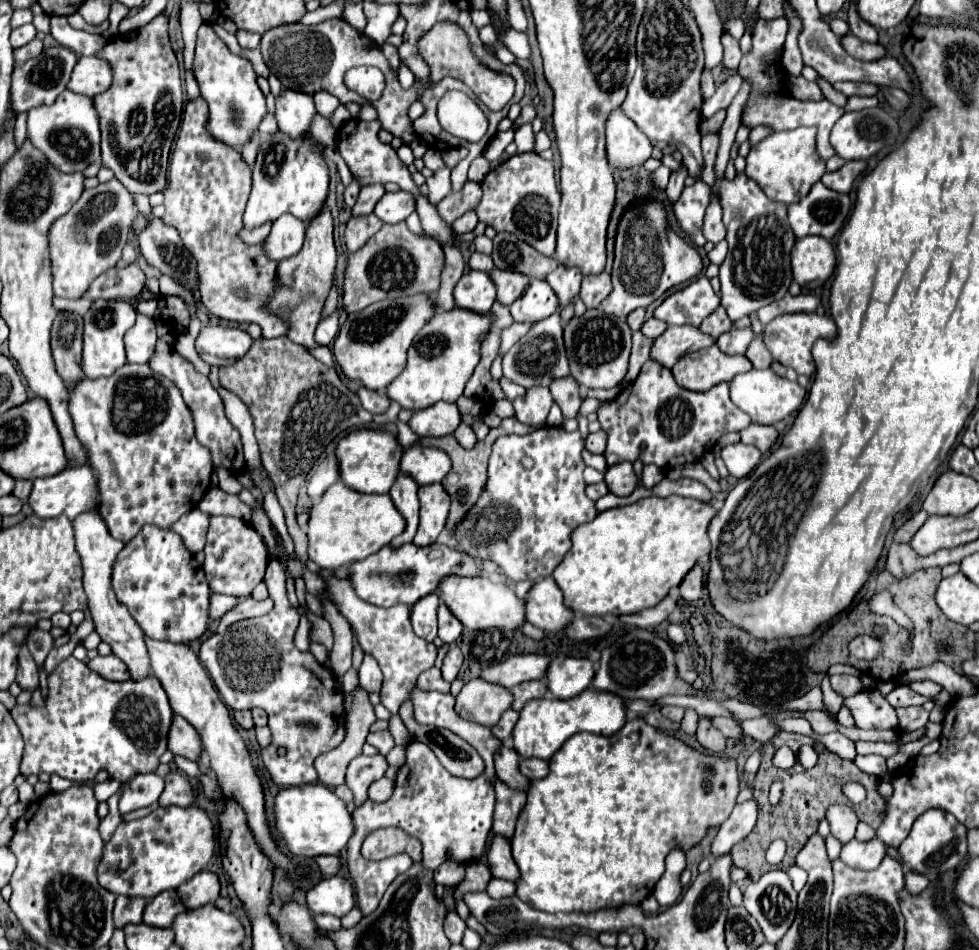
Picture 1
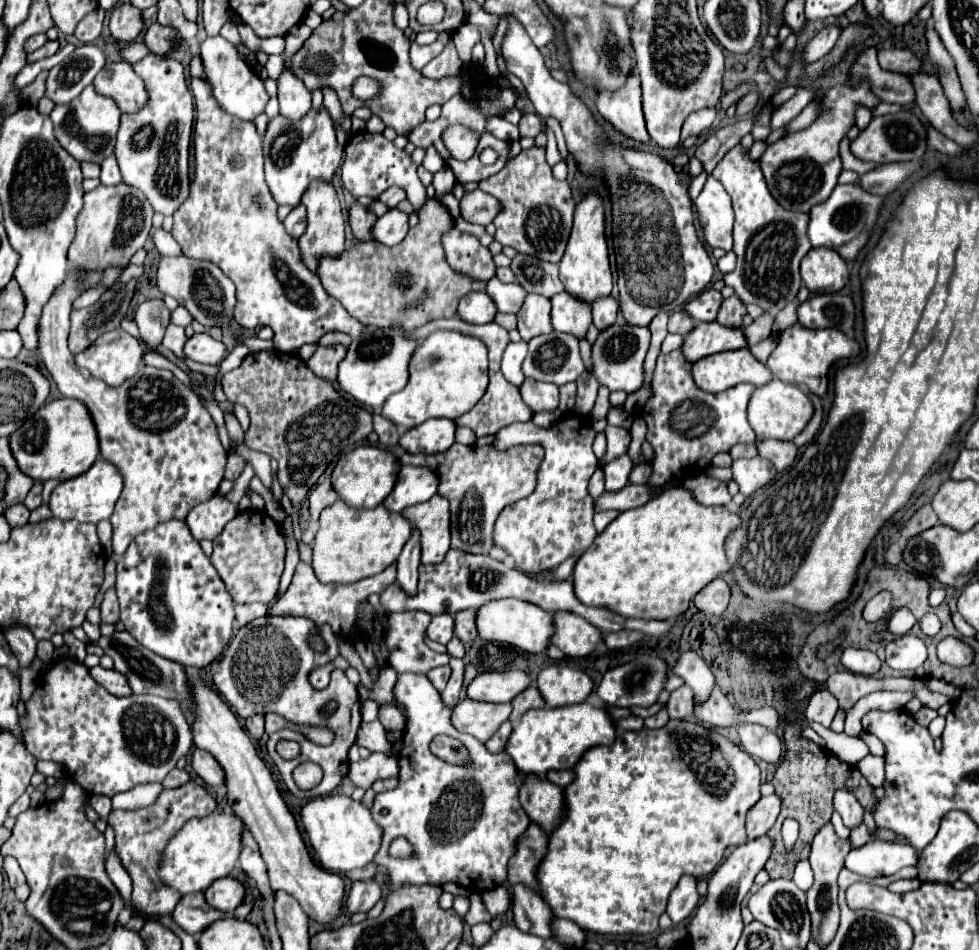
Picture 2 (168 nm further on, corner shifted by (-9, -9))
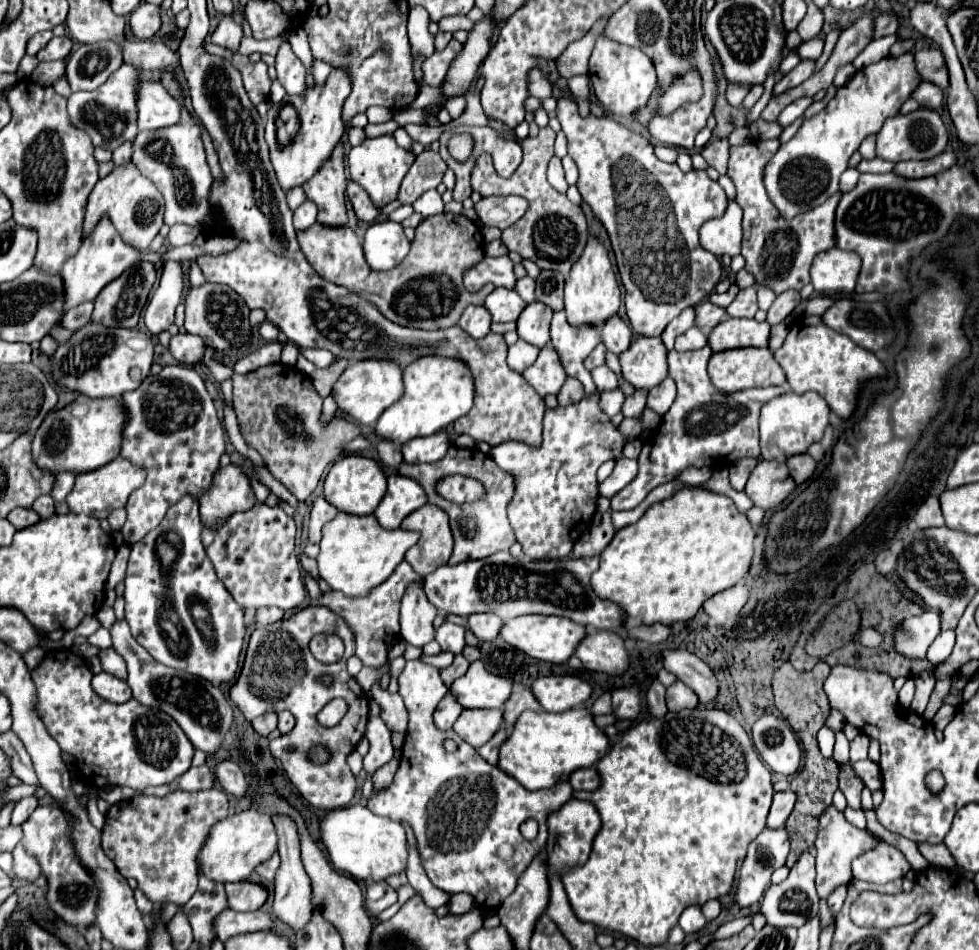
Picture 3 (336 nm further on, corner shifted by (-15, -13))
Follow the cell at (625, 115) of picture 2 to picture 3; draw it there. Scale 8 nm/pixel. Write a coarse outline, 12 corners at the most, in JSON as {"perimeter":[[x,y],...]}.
{"perimeter":[[599,37],[589,79],[607,113],[635,121],[657,83],[643,51]]}

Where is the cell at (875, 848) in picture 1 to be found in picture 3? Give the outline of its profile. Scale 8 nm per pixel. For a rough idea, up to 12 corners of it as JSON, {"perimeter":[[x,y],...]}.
{"perimeter":[[889,843],[853,861],[853,877],[889,883],[911,871]]}

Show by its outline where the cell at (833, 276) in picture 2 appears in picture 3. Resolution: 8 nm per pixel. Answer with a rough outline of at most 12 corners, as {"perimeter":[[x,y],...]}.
{"perimeter":[[819,253],[811,283],[821,295],[853,293],[859,257]]}

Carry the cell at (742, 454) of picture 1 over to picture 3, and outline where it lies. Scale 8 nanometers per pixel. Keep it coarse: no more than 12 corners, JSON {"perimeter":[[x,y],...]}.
{"perimeter":[[761,461],[745,493],[775,509],[795,481],[785,463]]}

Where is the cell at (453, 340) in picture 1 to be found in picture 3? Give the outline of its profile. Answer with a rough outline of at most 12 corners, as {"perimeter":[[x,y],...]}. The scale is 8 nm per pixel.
{"perimeter":[[455,357],[403,369],[405,395],[375,431],[407,443],[463,417],[471,369]]}

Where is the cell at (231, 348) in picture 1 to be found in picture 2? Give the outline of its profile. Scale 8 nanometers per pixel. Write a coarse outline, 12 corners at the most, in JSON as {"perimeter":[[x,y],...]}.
{"perimeter":[[193,333],[183,351],[189,359],[217,365],[225,345],[209,333]]}

